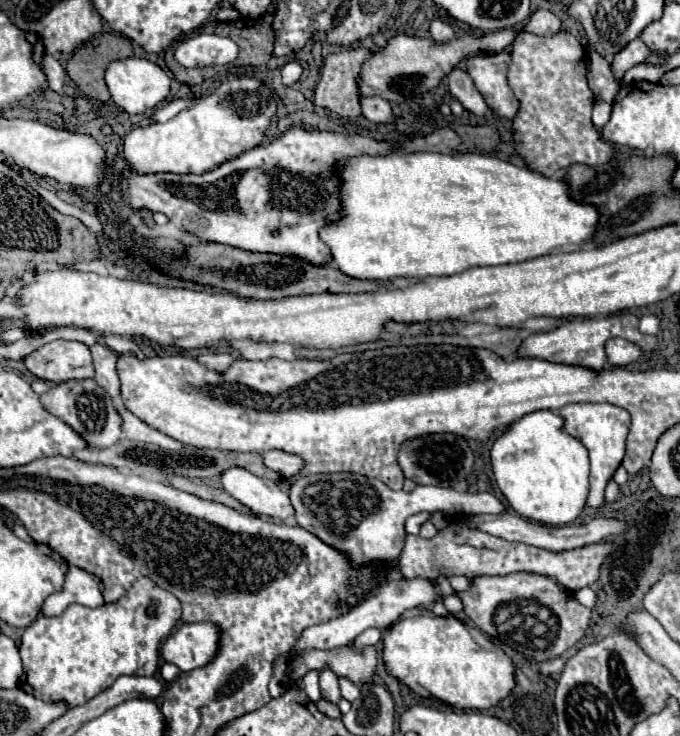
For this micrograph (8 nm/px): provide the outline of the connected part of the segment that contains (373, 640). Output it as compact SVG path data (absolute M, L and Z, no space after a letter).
M368 628L352 644L378 644L380 642L380 634L382 634L380 628Z

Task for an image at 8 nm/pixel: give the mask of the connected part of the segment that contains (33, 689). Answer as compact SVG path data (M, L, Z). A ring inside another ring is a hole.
M140 580L140 584L128 590L128 594L124 594L118 602L104 604L100 608L86 608L82 604L72 604L64 610L62 616L48 618L40 614L38 620L32 622L22 636L20 654L24 662L24 684L20 686L28 694L44 702L64 700L68 708L82 706L94 696L98 696L100 692L104 692L106 688L110 688L118 676L124 676L124 674L154 676L160 662L158 646L174 632L178 622L180 622L180 602L170 592L156 592L156 588L152 588L152 580ZM148 596L152 596L152 600L156 600L158 604L158 614L154 618L146 614Z

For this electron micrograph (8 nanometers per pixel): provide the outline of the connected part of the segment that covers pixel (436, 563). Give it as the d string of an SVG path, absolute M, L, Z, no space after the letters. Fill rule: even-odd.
M452 520L450 526L446 530L440 530L432 540L424 540L420 536L408 534L404 552L400 554L400 560L398 560L398 570L402 572L404 578L420 576L430 580L438 578L440 574L444 576L462 574L466 578L476 578L486 574L504 576L512 572L534 572L534 574L550 576L558 580L562 586L566 586L568 590L576 592L598 580L600 564L604 562L604 556L608 556L608 552L612 552L612 544L588 544L576 550L556 554L556 552L548 552L520 542L500 540L496 536L488 536L486 532L464 528L464 524L460 524L458 520ZM456 542L468 542L468 544L456 544Z

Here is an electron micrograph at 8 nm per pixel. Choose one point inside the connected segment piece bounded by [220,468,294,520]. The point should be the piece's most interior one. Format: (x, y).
(262, 496)

